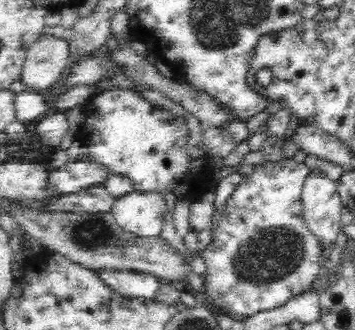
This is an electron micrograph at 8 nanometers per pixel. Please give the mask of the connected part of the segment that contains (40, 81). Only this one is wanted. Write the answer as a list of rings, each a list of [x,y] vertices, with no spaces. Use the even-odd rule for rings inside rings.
[[[41,34],[39,39],[33,41],[26,51],[26,57],[19,73],[21,88],[23,88],[25,92],[39,94],[41,91],[45,91],[45,89],[49,89],[49,87],[55,85],[55,82],[61,77],[60,72],[68,62],[68,55],[67,42],[61,38]]]

